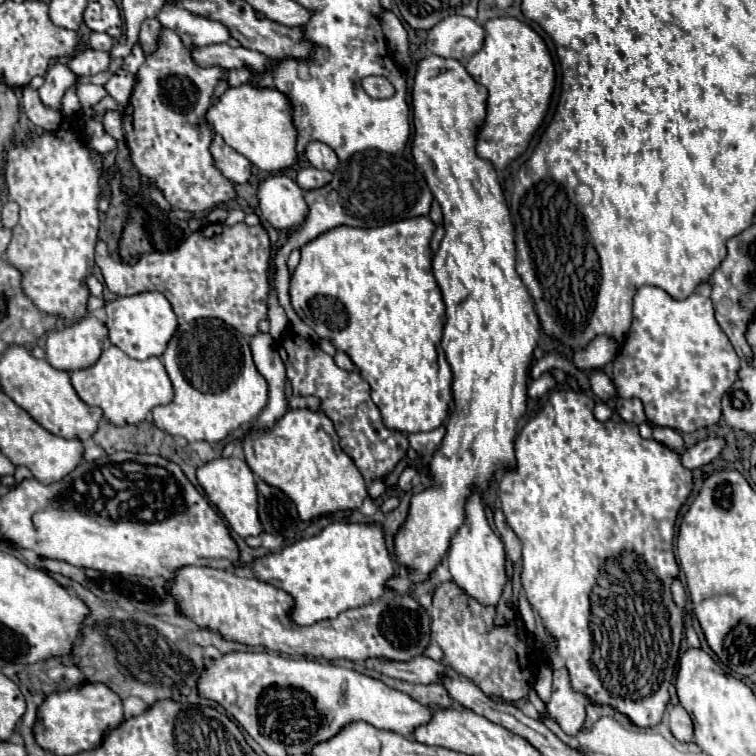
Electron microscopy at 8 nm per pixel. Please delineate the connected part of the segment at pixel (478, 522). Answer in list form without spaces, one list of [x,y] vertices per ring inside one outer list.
[[[472,494],[468,498],[466,506],[466,522],[452,538],[452,546],[448,552],[448,570],[452,574],[452,580],[474,600],[478,600],[484,606],[496,606],[504,584],[506,584],[506,552],[502,540],[492,532],[488,526],[484,506],[480,502],[478,494]]]

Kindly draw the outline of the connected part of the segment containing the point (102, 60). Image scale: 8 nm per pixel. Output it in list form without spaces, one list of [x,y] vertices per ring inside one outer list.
[[[86,48],[84,52],[78,52],[70,62],[68,68],[76,74],[76,76],[94,76],[98,72],[104,72],[110,64],[110,56],[106,52],[98,52],[92,48]]]

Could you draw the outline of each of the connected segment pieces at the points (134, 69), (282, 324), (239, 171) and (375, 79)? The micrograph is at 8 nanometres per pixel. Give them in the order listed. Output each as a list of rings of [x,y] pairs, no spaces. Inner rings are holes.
[[[138,42],[135,43],[132,48],[131,53],[124,58],[124,64],[122,64],[122,69],[136,75],[140,66],[145,60],[145,54]]]
[[[274,290],[270,294],[270,308],[268,308],[268,320],[270,320],[270,336],[278,342],[286,332],[288,332],[288,318],[282,310],[282,306],[278,304],[276,296],[274,296]]]
[[[214,134],[210,144],[210,154],[214,160],[214,166],[232,182],[232,184],[244,184],[250,178],[250,162],[238,154],[234,148],[230,148],[222,136]]]
[[[366,76],[366,78],[362,78],[362,86],[372,98],[394,96],[394,86],[384,76]]]

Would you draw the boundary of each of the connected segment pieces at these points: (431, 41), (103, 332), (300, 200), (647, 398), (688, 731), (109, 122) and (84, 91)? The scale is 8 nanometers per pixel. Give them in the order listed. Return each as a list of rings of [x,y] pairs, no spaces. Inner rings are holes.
[[[448,16],[436,24],[426,38],[432,54],[464,60],[476,54],[484,44],[484,28],[466,16]]]
[[[86,314],[78,322],[54,330],[46,342],[46,360],[58,370],[78,370],[92,366],[108,340],[108,328],[96,316]]]
[[[274,176],[272,180],[266,180],[258,188],[258,202],[262,218],[274,230],[292,230],[304,224],[308,214],[302,188],[286,176]]]
[[[642,286],[634,296],[634,320],[628,338],[614,358],[614,386],[618,396],[640,398],[648,422],[662,428],[674,428],[678,432],[694,432],[716,424],[722,416],[720,400],[722,394],[738,378],[738,354],[734,352],[728,336],[722,332],[714,318],[710,298],[694,292],[686,300],[674,300],[656,286]]]
[[[672,706],[668,712],[668,728],[680,742],[692,742],[692,718],[682,706]]]
[[[108,112],[106,114],[106,132],[116,140],[124,140],[124,124],[122,124],[120,112]]]
[[[78,86],[78,98],[82,108],[94,108],[104,96],[108,96],[104,86]]]

